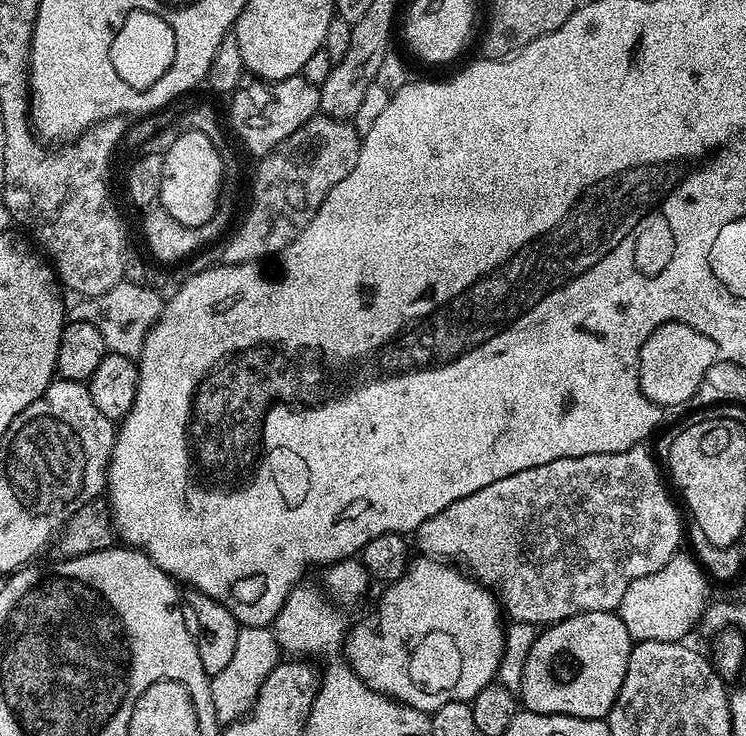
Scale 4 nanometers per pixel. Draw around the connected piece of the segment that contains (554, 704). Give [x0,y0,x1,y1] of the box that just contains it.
[518,612,633,720]

